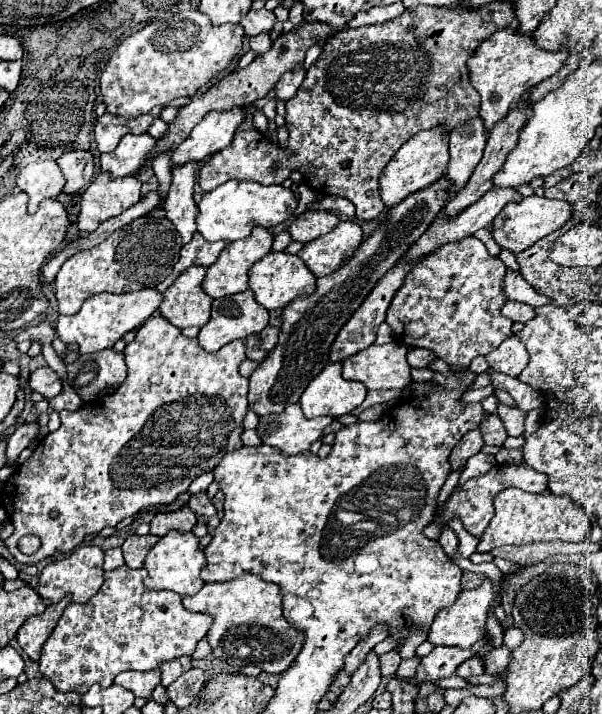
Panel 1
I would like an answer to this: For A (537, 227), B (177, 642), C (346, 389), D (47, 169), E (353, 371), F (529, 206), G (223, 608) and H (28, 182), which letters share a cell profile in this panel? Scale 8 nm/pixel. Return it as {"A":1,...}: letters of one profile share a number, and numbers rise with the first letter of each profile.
{"A":1,"B":2,"C":3,"D":4,"E":5,"F":1,"G":6,"H":4}

